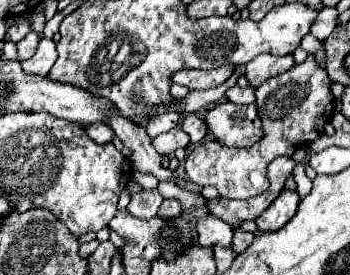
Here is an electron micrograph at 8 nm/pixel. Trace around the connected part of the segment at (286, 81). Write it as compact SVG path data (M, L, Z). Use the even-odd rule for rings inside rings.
M307 55L301 65L293 65L287 73L267 79L257 89L255 103L263 121L265 137L249 149L227 147L217 141L195 145L185 161L185 171L193 183L201 187L213 185L219 195L227 199L249 199L261 195L269 187L267 163L279 155L293 155L323 133L323 125L333 113L331 81L327 79L325 67L319 67L315 57Z

